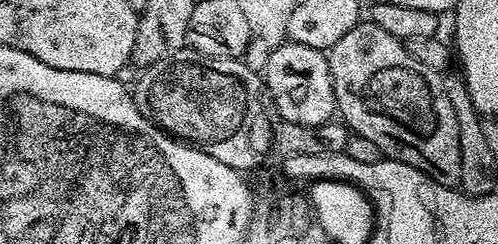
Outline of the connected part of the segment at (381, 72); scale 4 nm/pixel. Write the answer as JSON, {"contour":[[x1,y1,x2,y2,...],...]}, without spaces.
{"contour":[[358,21,357,24,343,37,339,37,339,41,335,41,335,45,329,48,329,72,331,73,331,81,333,82,333,92,335,93,335,101,337,102,337,110,340,118,343,120,350,132,355,135,362,135,375,141,375,145,379,145,382,156,387,159,394,159,400,163,411,165,415,169,419,169,423,174,431,176,436,183,444,187,456,188,461,182,461,158,459,157,459,121,455,121,455,109,451,109,451,101,447,101,447,93,443,93,443,78,438,72,432,71,423,63,423,61,415,61,410,53,407,53,404,42,402,40,391,37,391,33,386,33,384,29,379,29,379,25,368,21]]}

